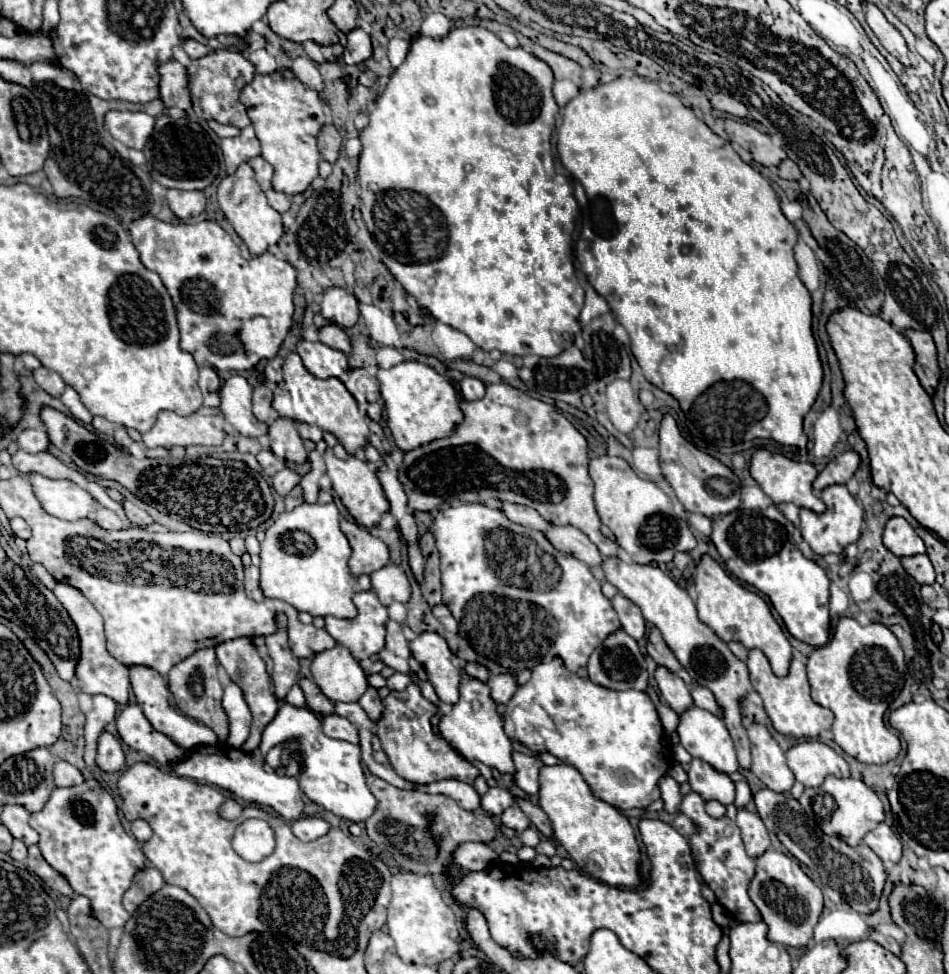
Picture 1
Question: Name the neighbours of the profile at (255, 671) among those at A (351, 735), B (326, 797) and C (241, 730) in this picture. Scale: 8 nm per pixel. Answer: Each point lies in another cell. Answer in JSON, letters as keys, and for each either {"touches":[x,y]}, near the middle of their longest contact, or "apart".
{"A":"apart","B":{"touches":[266,726]},"C":{"touches":[248,708]}}

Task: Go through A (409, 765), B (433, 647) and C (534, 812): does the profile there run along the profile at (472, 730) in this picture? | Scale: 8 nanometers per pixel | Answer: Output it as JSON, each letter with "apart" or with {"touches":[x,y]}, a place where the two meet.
{"A":{"touches":[453,748]},"B":{"touches":[458,693]},"C":"apart"}

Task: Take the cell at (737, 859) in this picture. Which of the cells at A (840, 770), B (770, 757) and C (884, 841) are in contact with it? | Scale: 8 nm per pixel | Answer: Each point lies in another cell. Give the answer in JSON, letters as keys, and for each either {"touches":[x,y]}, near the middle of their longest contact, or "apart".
{"A":"apart","B":"apart","C":"apart"}

